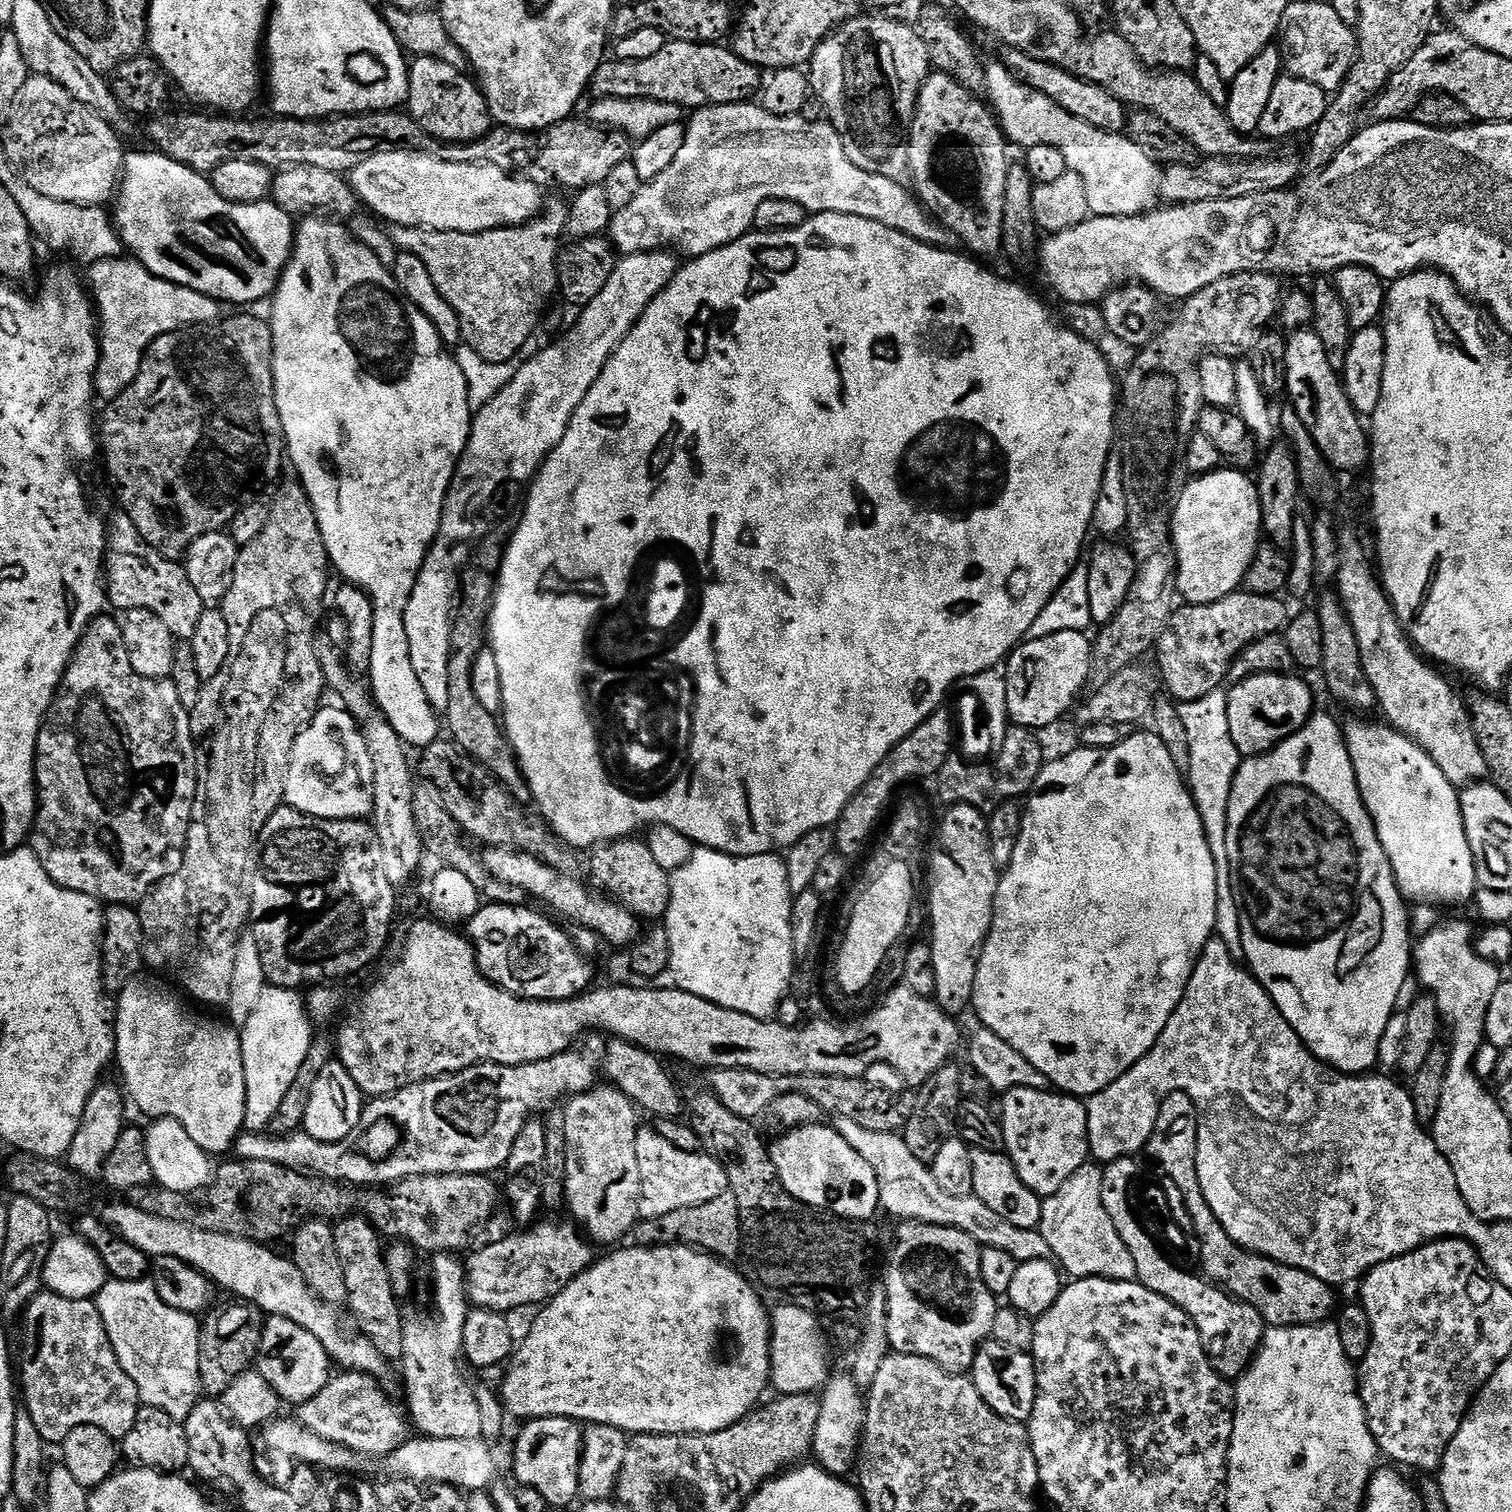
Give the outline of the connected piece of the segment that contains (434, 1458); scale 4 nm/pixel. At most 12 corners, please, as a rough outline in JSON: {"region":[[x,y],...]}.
{"region":[[417,1436],[388,1476],[485,1491],[508,1454],[478,1439]]}

